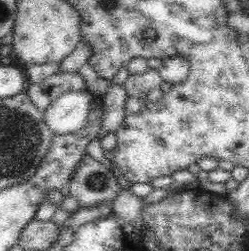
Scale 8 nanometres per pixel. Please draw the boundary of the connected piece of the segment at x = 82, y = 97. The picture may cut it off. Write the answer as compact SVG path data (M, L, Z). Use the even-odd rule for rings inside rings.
M69 91L58 96L44 110L44 121L54 134L75 134L89 118L89 106L94 94L89 91Z

